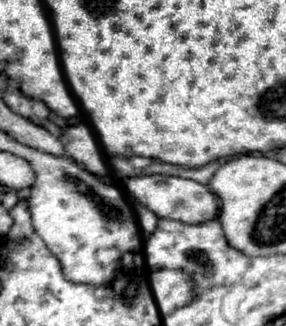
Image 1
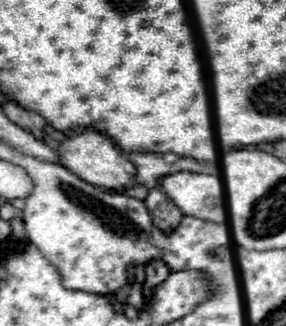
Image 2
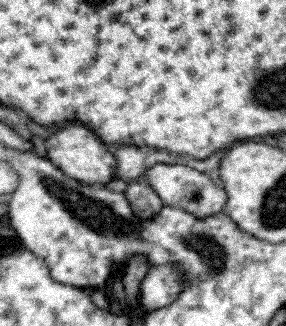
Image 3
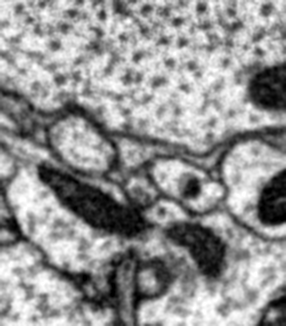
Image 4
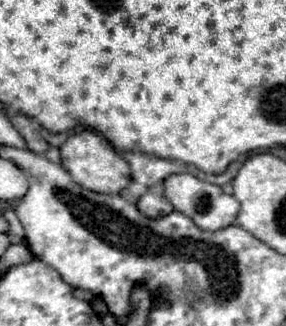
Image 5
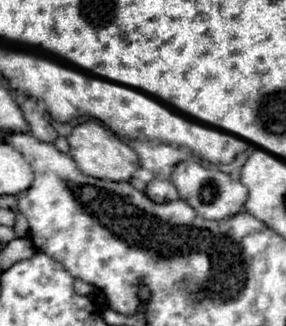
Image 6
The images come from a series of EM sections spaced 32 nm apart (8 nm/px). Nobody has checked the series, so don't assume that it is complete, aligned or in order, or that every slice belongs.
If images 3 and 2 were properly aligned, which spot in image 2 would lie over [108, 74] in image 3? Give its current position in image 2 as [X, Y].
[131, 82]

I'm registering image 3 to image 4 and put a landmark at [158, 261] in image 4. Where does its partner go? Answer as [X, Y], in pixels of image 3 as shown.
[165, 270]

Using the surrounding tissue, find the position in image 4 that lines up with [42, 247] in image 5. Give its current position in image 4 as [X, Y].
[30, 230]

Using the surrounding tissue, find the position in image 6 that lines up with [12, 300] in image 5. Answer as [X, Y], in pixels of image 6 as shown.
[15, 292]

